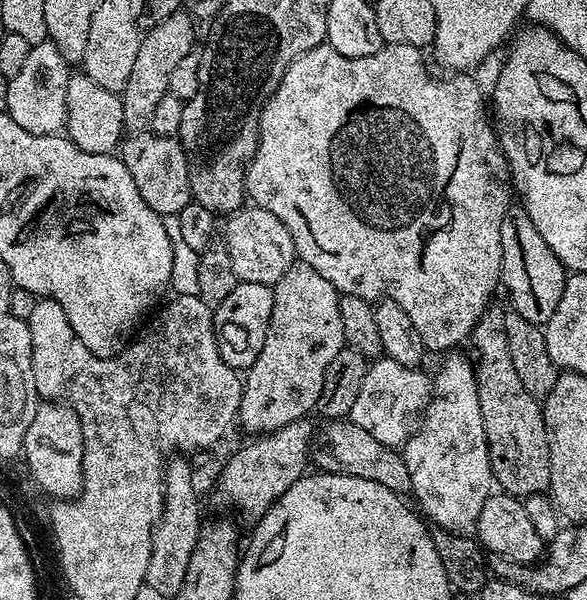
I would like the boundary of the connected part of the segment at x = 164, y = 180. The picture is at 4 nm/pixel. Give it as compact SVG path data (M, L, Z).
M130 133L120 144L120 158L132 173L132 181L136 181L136 189L140 189L140 197L156 214L178 215L184 205L192 202L190 194L190 166L182 144L177 138L169 139L153 133Z

